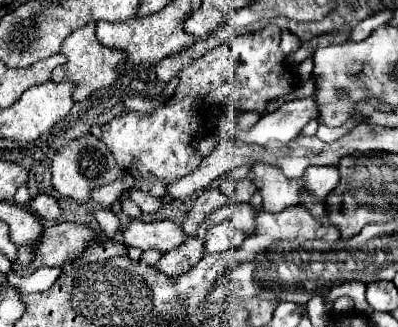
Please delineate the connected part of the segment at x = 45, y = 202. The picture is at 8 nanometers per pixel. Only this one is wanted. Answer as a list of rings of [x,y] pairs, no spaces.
[[[39,193],[35,199],[31,199],[31,209],[35,215],[39,215],[45,221],[59,221],[63,217],[63,209],[59,207],[59,203],[45,193]]]

